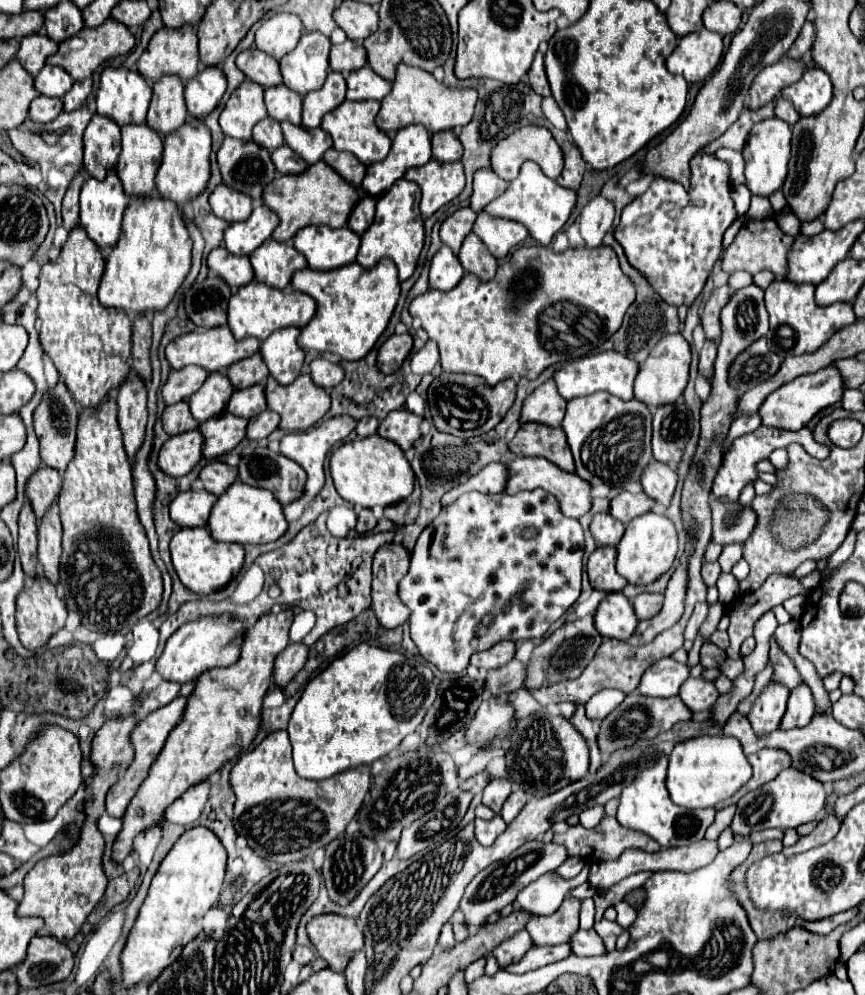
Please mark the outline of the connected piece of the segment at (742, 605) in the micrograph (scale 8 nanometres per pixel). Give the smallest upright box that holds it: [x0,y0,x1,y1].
[726,574,804,660]

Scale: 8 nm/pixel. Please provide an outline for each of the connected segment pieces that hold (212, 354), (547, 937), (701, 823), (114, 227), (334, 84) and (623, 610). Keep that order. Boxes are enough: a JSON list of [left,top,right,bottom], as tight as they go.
[[166,326,260,372],[526,898,580,948],[618,756,714,848],[80,168,128,250],[302,72,346,128],[594,592,638,642]]

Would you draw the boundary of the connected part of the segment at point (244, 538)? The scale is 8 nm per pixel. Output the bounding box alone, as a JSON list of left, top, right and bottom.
[208,480,288,544]

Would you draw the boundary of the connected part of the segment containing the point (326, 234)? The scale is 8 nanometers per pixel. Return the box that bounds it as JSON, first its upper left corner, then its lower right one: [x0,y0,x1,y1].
[294,226,360,270]

